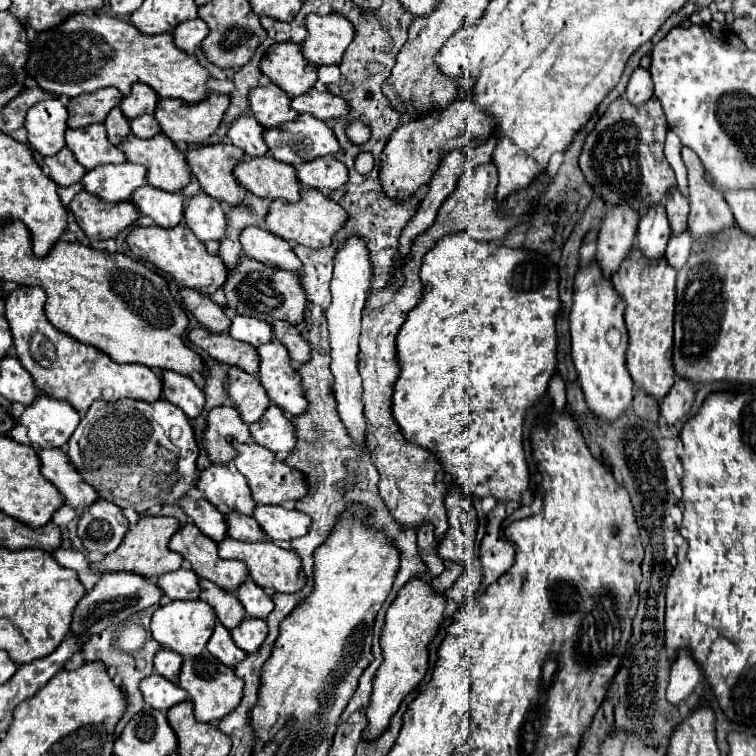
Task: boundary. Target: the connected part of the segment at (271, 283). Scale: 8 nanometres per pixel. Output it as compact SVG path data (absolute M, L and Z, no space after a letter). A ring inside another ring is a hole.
M242 257L242 265L230 271L228 281L224 283L224 293L226 293L228 307L234 307L238 315L272 323L274 337L288 349L292 361L296 363L310 361L310 343L304 341L300 329L294 327L304 321L304 311L306 311L306 291L300 285L300 279L296 277L296 273L274 269L274 267L262 265L260 261Z

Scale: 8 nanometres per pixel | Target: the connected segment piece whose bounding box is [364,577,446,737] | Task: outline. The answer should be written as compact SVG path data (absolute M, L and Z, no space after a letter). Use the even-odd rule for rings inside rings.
M412 577L398 591L398 597L386 611L386 623L380 635L384 661L374 677L370 705L366 709L366 719L370 727L364 731L364 737L374 737L374 733L382 733L382 729L386 729L386 723L390 723L394 709L398 709L400 701L424 679L424 673L428 669L428 645L438 635L440 623L444 621L444 609L446 597L442 593L436 593L432 585L426 583L422 577Z

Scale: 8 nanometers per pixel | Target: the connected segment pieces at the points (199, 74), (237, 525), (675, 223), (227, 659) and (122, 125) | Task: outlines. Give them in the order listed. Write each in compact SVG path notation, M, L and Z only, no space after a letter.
M78 13L74 17L68 17L58 29L50 29L50 33L36 33L30 37L32 53L30 61L26 65L26 71L30 77L38 81L38 85L60 97L78 97L82 93L92 93L102 87L116 87L122 95L128 95L134 83L146 83L150 85L158 97L174 97L182 99L186 103L198 103L206 99L212 91L208 89L208 81L212 79L208 69L202 67L196 57L186 55L182 49L174 45L172 33L162 35L144 35L134 25L114 19L110 15L98 15L98 13Z
M230 513L230 517L226 517L226 523L228 523L228 535L232 539L250 541L250 543L268 541L260 525L254 521L254 517L242 517L242 513Z
M674 189L674 197L666 197L664 209L670 221L672 235L678 235L686 231L686 219L688 219L688 199L680 195L678 189Z
M216 623L216 629L214 629L214 635L210 637L208 641L208 651L214 653L214 657L218 661L222 661L224 665L230 665L232 669L242 661L246 659L246 653L242 653L242 649L238 649L230 637L230 631L222 625L222 623Z
M114 107L110 111L110 115L106 117L106 131L108 131L108 139L112 145L120 145L124 141L124 137L130 133L130 121L122 115L120 107Z

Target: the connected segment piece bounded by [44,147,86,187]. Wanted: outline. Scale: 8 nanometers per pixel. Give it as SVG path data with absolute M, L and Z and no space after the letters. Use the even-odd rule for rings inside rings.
M68 147L54 157L46 157L44 163L50 169L50 179L54 179L58 185L64 185L64 187L80 183L82 177L86 175L86 169L76 161L74 153Z

